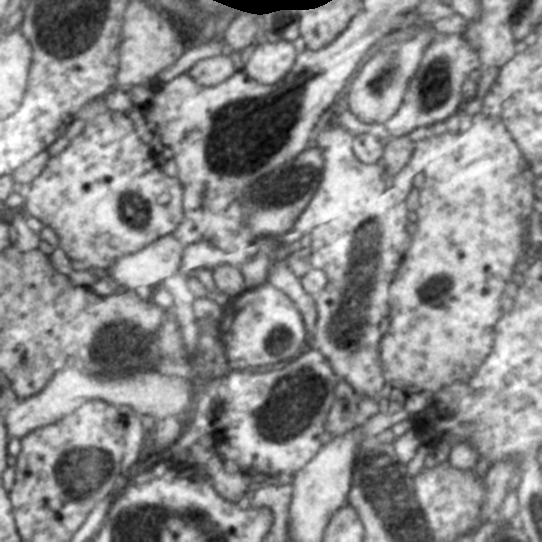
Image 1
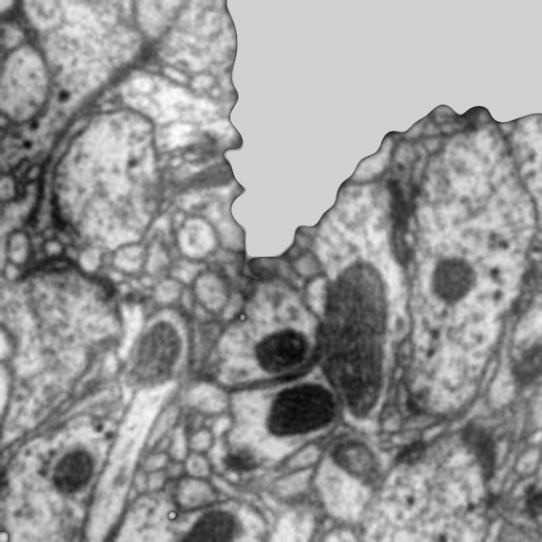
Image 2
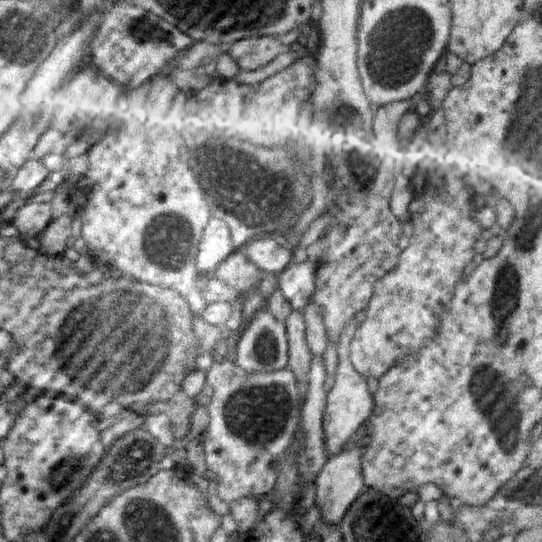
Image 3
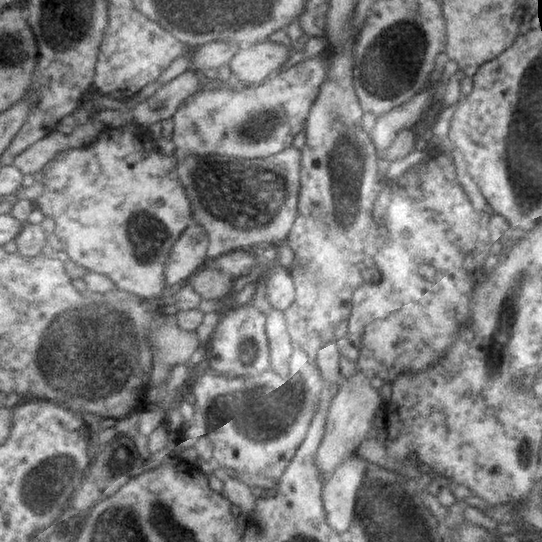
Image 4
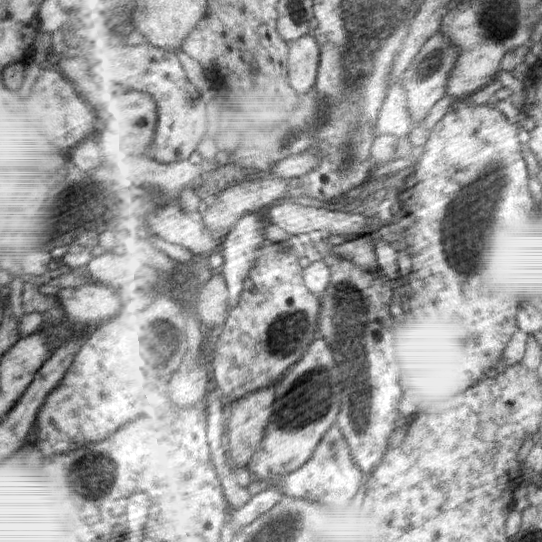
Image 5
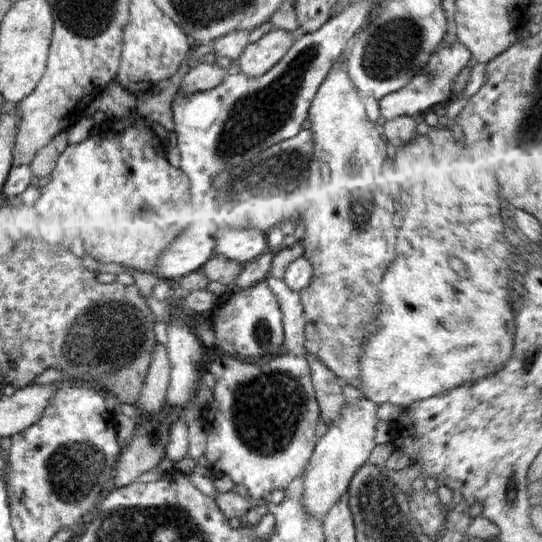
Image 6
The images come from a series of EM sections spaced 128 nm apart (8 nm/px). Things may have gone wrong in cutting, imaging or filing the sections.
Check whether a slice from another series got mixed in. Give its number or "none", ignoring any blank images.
none

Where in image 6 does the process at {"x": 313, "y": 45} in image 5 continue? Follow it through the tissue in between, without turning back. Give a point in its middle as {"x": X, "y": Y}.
{"x": 259, "y": 58}

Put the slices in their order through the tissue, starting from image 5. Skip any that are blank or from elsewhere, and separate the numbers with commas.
5, 2, 1, 6, 4, 3

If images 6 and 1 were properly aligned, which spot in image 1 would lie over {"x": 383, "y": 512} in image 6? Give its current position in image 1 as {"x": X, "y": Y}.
{"x": 390, "y": 498}

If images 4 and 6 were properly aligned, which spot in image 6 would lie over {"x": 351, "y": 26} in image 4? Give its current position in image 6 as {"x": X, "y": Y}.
{"x": 348, "y": 6}

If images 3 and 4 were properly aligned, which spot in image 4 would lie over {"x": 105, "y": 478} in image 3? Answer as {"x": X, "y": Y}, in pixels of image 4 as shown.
{"x": 85, "y": 485}

